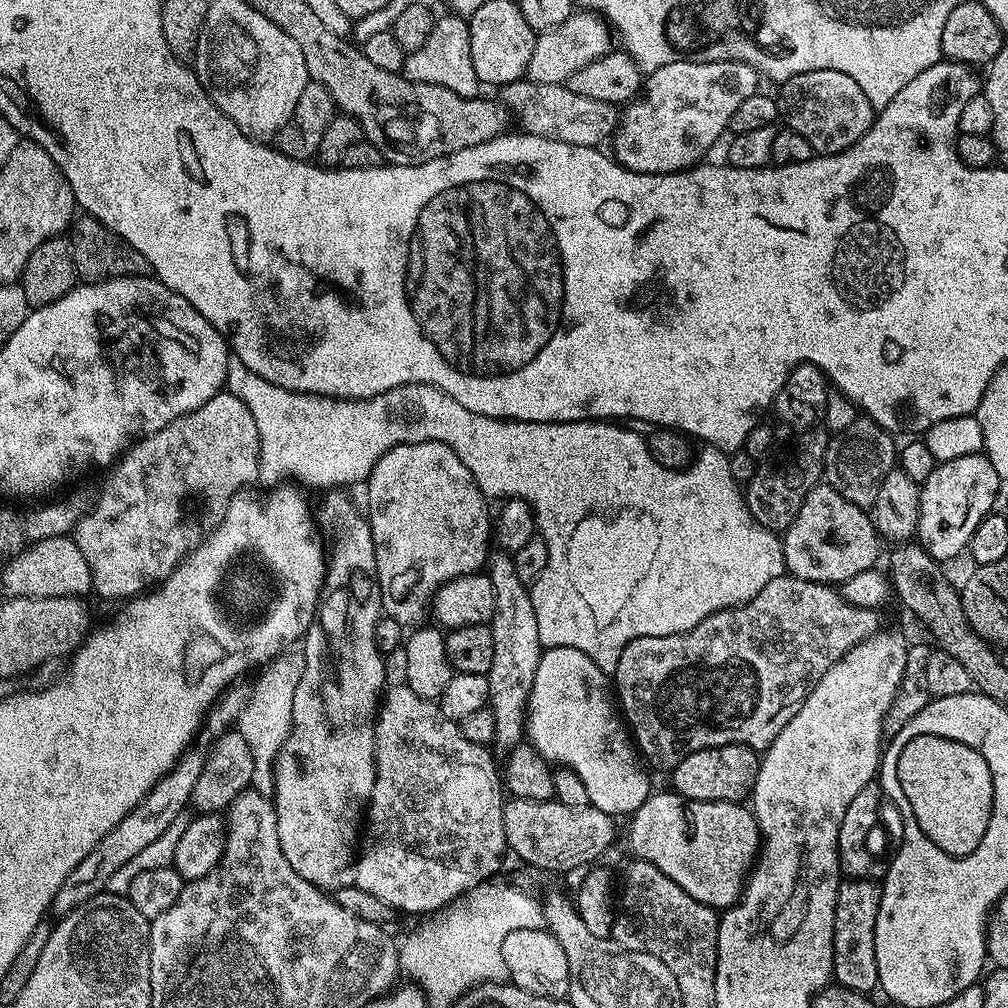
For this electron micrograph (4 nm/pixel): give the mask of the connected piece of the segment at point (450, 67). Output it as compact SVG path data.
M460 14L451 15L441 15L425 44L407 53L403 75L417 82L446 86L446 90L454 90L459 96L474 96L481 91L482 85L474 72L474 58L470 54L468 20Z

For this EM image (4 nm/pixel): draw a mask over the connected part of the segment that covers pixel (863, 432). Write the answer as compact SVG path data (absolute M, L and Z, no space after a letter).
M858 418L852 425L835 433L825 450L823 479L842 498L854 502L854 506L868 510L878 498L882 478L890 474L898 464L898 444L893 433L881 424L867 418Z

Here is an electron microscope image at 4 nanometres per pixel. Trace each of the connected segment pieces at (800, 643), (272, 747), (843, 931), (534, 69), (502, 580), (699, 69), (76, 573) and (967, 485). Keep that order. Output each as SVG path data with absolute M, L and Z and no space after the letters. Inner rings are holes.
M785 574L766 582L766 586L758 590L754 599L747 600L745 604L737 604L734 608L721 608L719 612L710 614L705 620L698 622L698 626L694 626L688 632L669 636L647 636L630 642L626 650L622 650L622 658L618 658L618 666L614 673L614 692L637 749L649 765L657 764L660 768L671 770L678 766L678 762L682 762L682 758L714 746L745 744L747 748L757 750L768 748L774 742L774 738L778 738L782 726L786 726L786 722L790 722L790 718L798 714L801 704L812 693L812 687L822 678L822 674L826 674L826 670L837 664L854 645L860 644L878 631L881 624L876 616L879 615L873 609L848 604L846 598L831 584L819 584Z
M296 651L283 652L263 667L236 723L236 730L245 738L251 757L254 758L250 786L267 797L275 793L275 758L292 729L294 693L305 673L308 660L305 653Z
M852 878L841 883L836 899L834 938L832 939L832 975L835 983L850 990L872 994L877 991L878 958L874 958L874 926L880 909L882 888L872 878Z
M577 11L570 18L566 18L566 22L562 22L557 28L537 35L534 54L528 63L527 79L543 84L567 85L568 79L578 74L582 66L590 66L590 62L594 62L599 56L613 51L614 32L609 21L595 11L583 11Z
M507 551L493 555L486 564L486 575L492 580L496 594L496 613L490 627L494 634L494 662L488 671L488 702L494 714L495 743L511 750L526 736L528 696L538 670L542 645L538 618L534 614L529 585L518 578L515 559Z
M723 60L718 63L690 63L688 61L678 61L676 63L665 63L660 68L655 68L649 73L649 80L645 81L640 101L631 103L621 115L617 123L617 129L613 135L612 143L614 142L614 150L612 149L613 157L617 163L623 165L624 168L634 170L636 173L658 173L664 175L666 173L680 172L685 168L693 167L698 164L705 156L703 156L721 136L722 132L726 132L730 118L733 117L734 111L738 110L742 102L746 98L750 98L758 90L758 74L755 69L749 67L748 64L734 63L732 61Z
M62 535L37 540L17 551L6 563L2 588L7 597L84 596L91 591L92 575L73 537Z
M977 454L966 458L954 458L937 463L934 474L926 478L926 482L920 489L920 518L916 527L916 536L920 545L926 549L937 562L952 560L961 551L967 549L972 541L974 530L993 511L996 504L996 495L1000 492L1002 481L987 455Z

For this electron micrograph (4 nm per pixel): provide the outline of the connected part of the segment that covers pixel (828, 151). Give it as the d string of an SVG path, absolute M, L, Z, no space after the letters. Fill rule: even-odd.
M806 70L783 81L779 88L780 96L777 95L775 101L783 123L802 134L802 138L810 142L813 153L833 156L836 152L854 147L870 130L874 119L870 98L866 98L866 94L862 94L862 86L858 86L850 74L842 74L842 70Z

